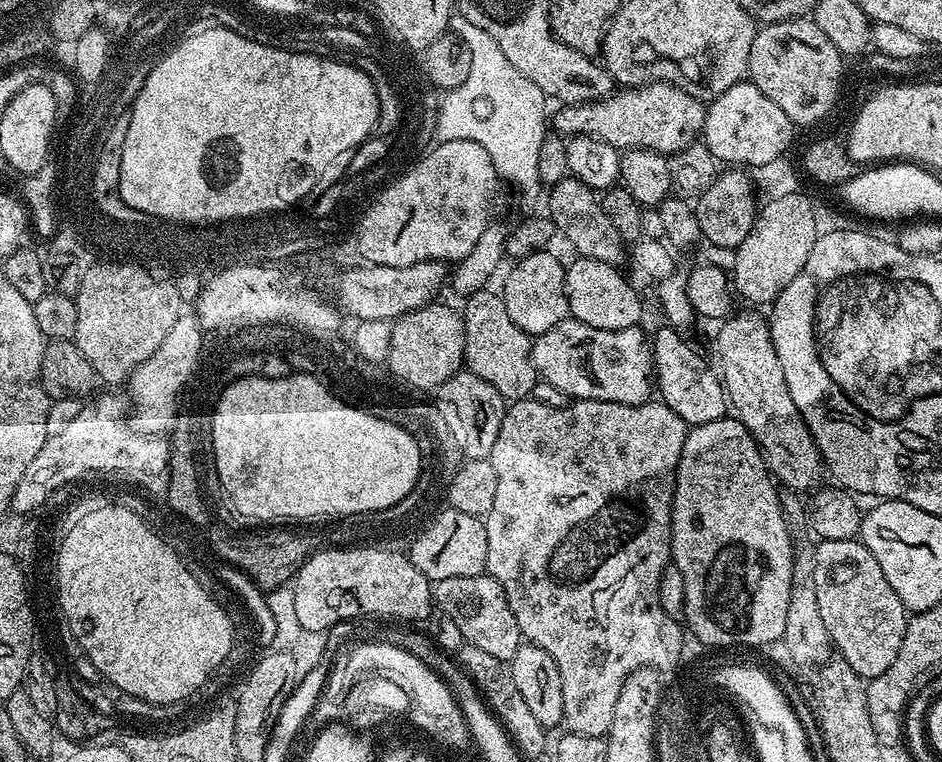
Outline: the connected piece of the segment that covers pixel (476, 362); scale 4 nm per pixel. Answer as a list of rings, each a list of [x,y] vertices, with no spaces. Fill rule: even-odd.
[[[485,290],[476,292],[467,297],[465,308],[462,308],[464,318],[464,364],[467,371],[473,372],[482,382],[490,382],[498,394],[504,396],[505,401],[515,402],[531,397],[532,387],[538,383],[536,367],[532,361],[533,337],[529,336],[510,318],[510,314],[504,305],[503,295],[499,291]]]

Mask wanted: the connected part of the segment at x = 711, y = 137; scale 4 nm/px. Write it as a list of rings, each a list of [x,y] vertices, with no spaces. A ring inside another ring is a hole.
[[[741,82],[730,86],[726,94],[707,105],[702,142],[712,151],[717,161],[724,163],[725,160],[728,163],[725,165],[760,170],[775,165],[775,160],[791,146],[792,131],[792,120],[782,114],[780,107],[774,106],[774,102],[770,102],[770,98],[766,98],[758,86],[751,82]]]

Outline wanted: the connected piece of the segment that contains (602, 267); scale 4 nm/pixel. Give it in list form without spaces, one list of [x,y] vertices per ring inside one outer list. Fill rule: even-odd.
[[[576,258],[564,273],[568,291],[568,311],[575,319],[602,330],[635,328],[640,321],[640,296],[619,268],[606,266],[606,262]]]

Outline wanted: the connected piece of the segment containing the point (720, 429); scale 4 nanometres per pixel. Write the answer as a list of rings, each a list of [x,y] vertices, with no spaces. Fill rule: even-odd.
[[[725,418],[718,422],[706,422],[689,427],[688,437],[682,446],[682,458],[676,471],[676,485],[672,491],[672,558],[675,571],[682,574],[684,583],[683,615],[688,615],[687,627],[704,644],[745,644],[748,648],[767,646],[780,637],[786,630],[786,609],[790,606],[790,586],[792,585],[792,532],[788,529],[789,517],[784,515],[781,493],[776,493],[777,485],[768,471],[768,461],[756,444],[752,431],[738,418]]]

